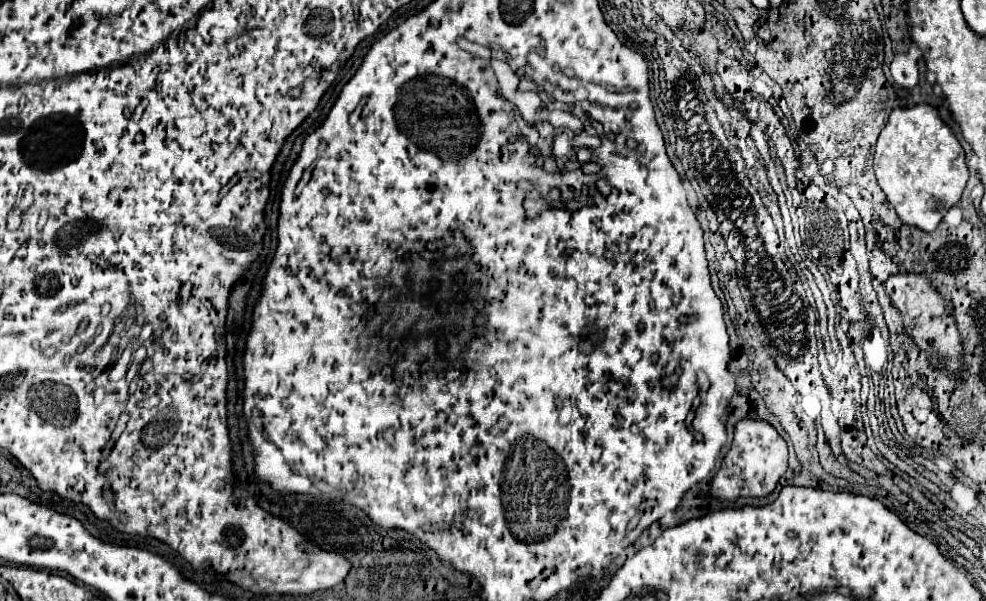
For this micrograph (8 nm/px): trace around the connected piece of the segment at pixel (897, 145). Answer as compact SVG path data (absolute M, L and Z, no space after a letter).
M929 104L895 108L891 112L875 146L873 170L901 222L925 232L933 232L947 210L959 202L969 178L961 144Z

